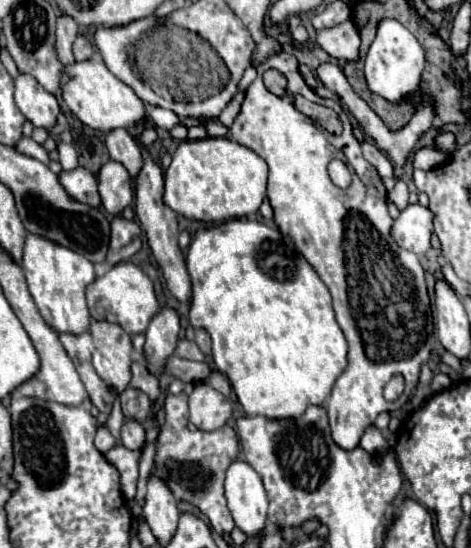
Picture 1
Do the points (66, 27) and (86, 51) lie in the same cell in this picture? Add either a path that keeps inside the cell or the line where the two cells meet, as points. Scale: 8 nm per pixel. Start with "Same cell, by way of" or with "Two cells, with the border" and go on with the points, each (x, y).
Two cells, with the border (75, 61), (72, 47), (74, 41), (76, 40), (76, 37), (81, 32)

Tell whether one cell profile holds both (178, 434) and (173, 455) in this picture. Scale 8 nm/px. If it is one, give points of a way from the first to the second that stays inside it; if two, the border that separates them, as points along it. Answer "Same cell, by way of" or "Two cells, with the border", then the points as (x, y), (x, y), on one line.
Same cell, by way of (184, 444)

